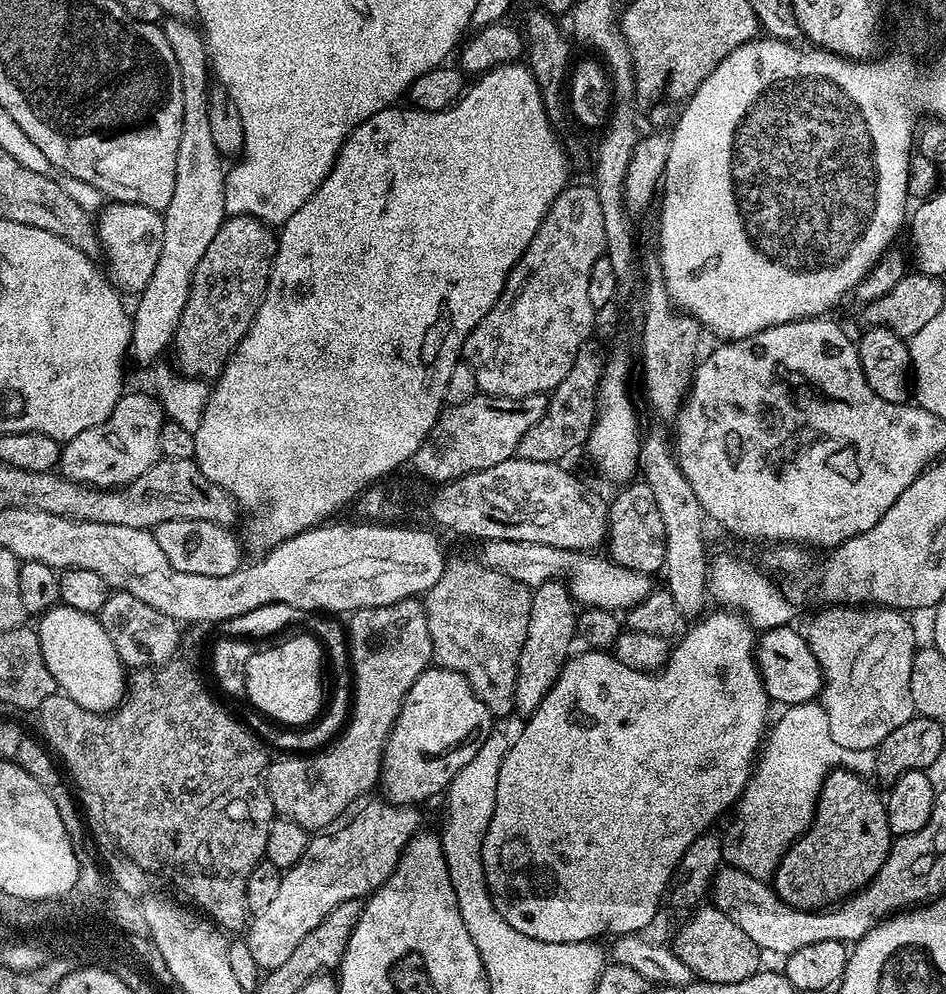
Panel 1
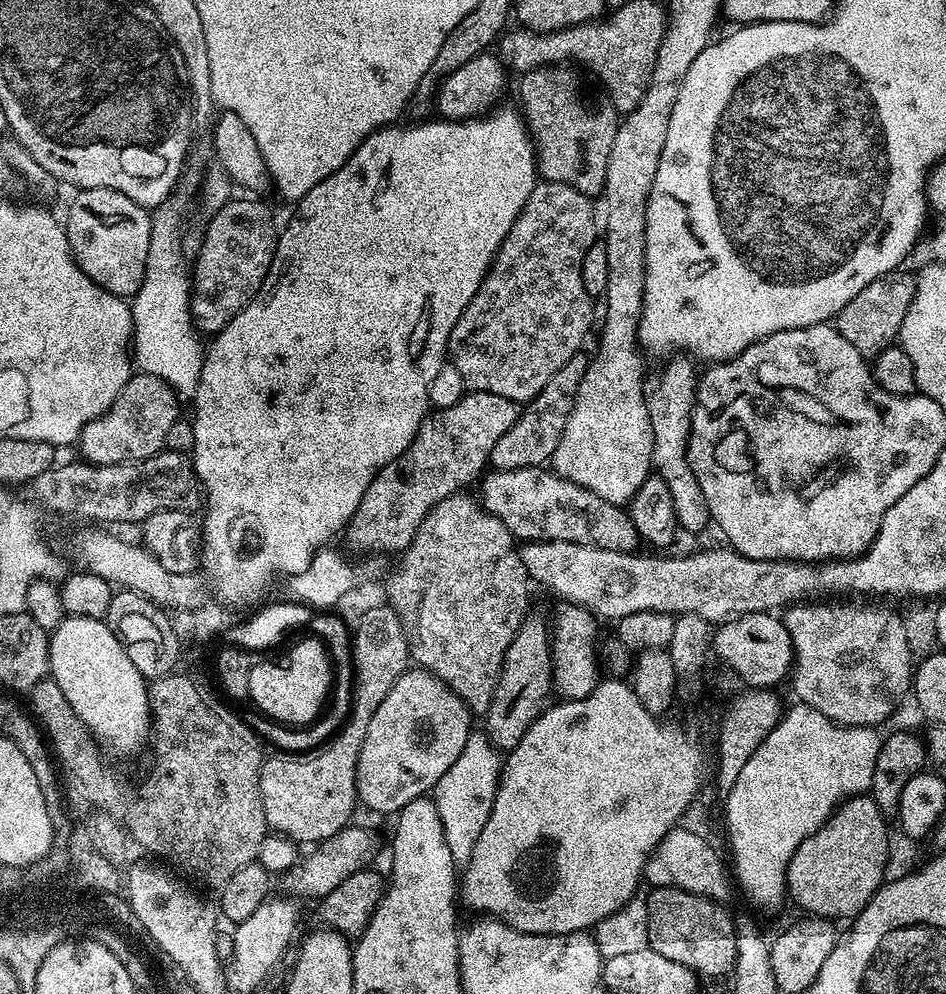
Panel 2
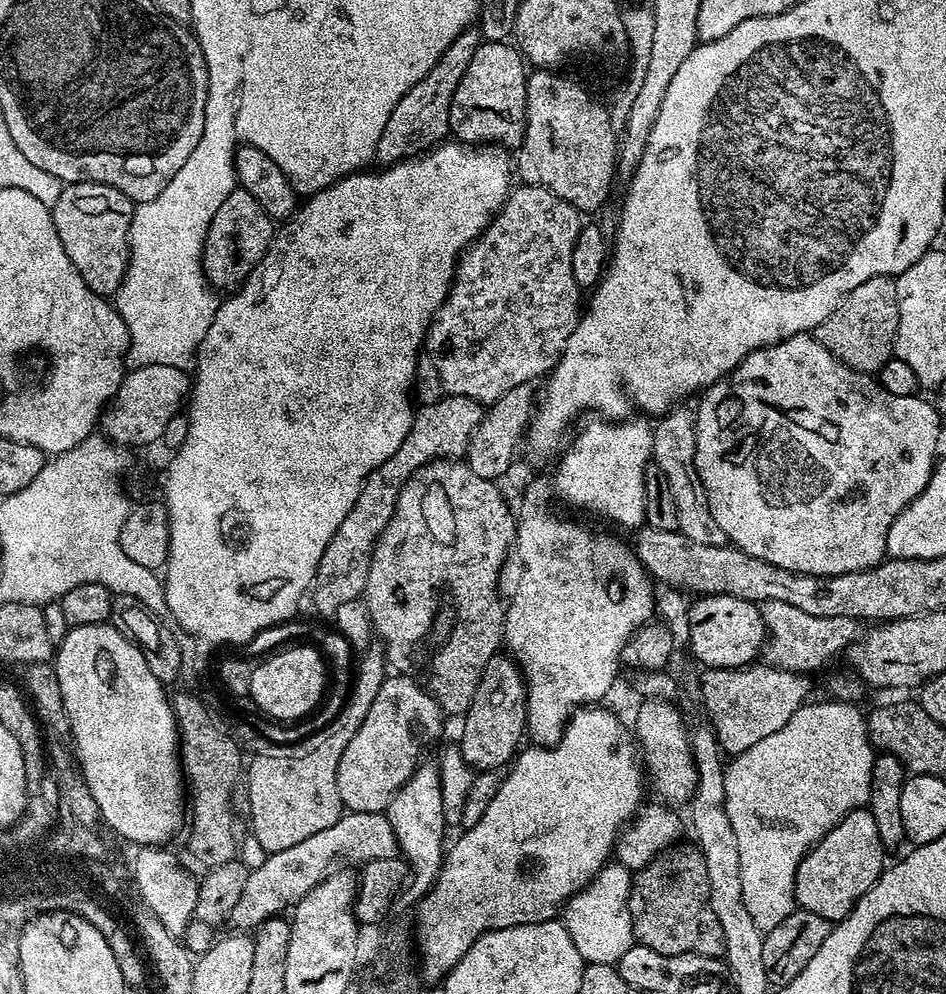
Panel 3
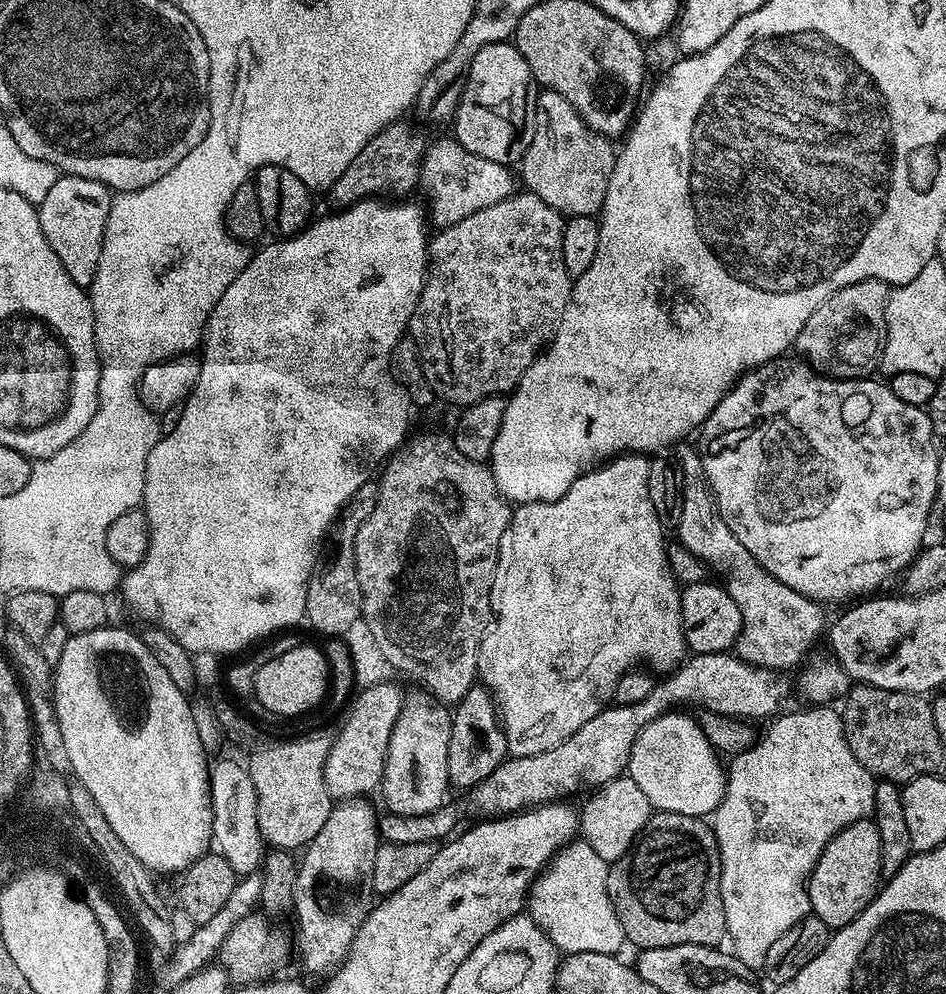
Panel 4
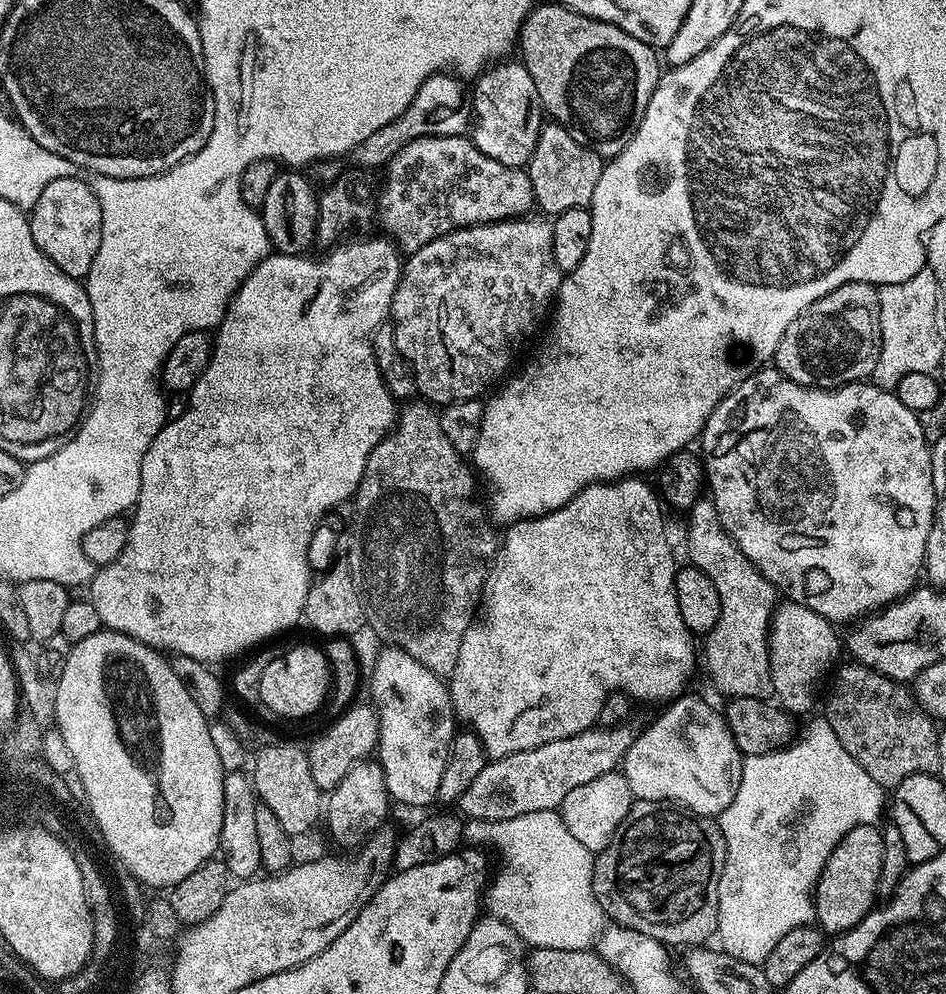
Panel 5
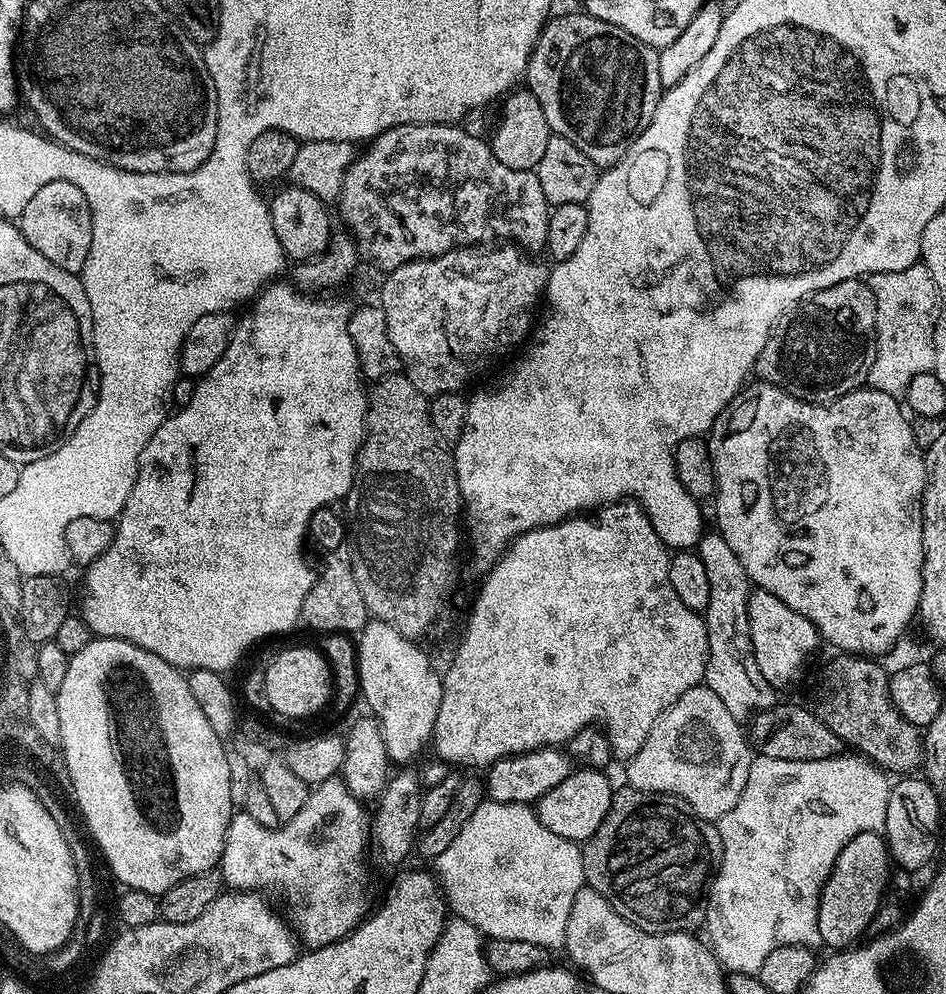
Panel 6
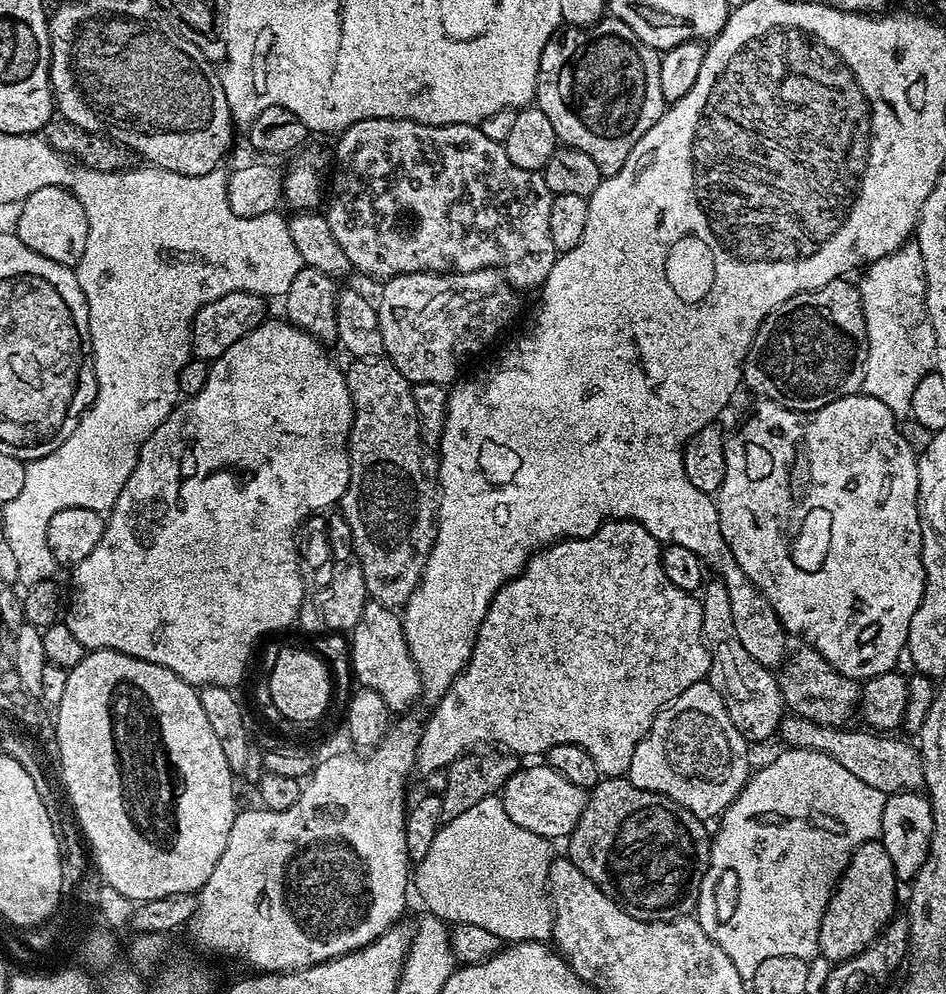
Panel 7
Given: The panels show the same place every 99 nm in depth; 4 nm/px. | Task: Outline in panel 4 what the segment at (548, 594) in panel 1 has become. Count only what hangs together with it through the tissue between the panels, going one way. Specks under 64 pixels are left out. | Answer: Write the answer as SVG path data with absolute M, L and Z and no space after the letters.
M474 686L460 699L460 703L455 705L452 712L452 729L448 747L448 783L453 789L471 790L490 777L507 756L506 734L500 724L492 693L483 686Z

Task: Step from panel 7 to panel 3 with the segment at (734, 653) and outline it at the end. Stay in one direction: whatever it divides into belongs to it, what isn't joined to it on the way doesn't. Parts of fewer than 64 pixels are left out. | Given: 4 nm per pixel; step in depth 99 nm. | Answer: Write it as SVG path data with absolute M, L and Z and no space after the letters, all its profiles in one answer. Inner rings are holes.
M677 406L664 413L655 421L652 429L652 460L670 478L670 491L674 493L674 506L678 506L678 531L694 542L702 542L706 546L725 546L722 526L714 522L714 514L710 514L710 502L706 498L706 490L698 478L696 469L696 413L688 406ZM763 601L760 613L766 629L767 663L782 670L809 673L811 667L823 663L837 649L852 644L857 639L857 621L850 618L818 618L806 614L786 602Z

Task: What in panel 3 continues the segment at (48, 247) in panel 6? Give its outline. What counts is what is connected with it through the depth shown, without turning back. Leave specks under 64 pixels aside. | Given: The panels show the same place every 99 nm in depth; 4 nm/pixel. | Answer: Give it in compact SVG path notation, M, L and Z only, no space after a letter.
M94 182L64 184L61 189L55 193L50 207L62 250L66 250L66 258L74 262L74 270L82 274L82 282L86 282L90 290L102 297L111 297L128 269L128 231L134 211L133 201L110 186Z

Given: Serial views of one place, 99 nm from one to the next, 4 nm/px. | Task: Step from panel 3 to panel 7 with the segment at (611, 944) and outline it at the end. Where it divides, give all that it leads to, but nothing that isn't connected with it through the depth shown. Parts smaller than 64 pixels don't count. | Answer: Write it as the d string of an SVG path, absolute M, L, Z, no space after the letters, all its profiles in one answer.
M493 794L482 798L468 810L449 817L434 836L433 845L424 859L414 870L414 890L431 911L435 919L448 924L473 924L490 930L501 942L521 940L552 940L552 923L556 917L552 913L552 898L548 895L548 871L554 859L553 845L543 836L526 830L510 818L504 809L504 801Z

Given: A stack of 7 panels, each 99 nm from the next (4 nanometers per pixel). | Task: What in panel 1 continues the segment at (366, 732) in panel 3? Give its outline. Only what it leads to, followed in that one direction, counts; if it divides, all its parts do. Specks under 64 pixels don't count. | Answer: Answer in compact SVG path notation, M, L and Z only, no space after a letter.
M439 666L418 674L384 742L378 784L384 787L385 797L401 806L420 806L431 796L439 797L454 774L478 754L478 746L494 731L492 723L492 711L474 694L462 674Z

